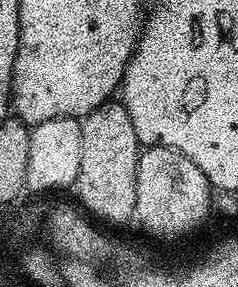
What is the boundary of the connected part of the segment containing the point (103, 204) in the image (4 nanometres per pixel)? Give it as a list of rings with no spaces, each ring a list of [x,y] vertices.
[[[111,100],[86,115],[81,124],[80,172],[76,183],[81,209],[106,222],[129,223],[136,208],[136,164],[140,153],[132,116],[128,116],[121,101]]]

